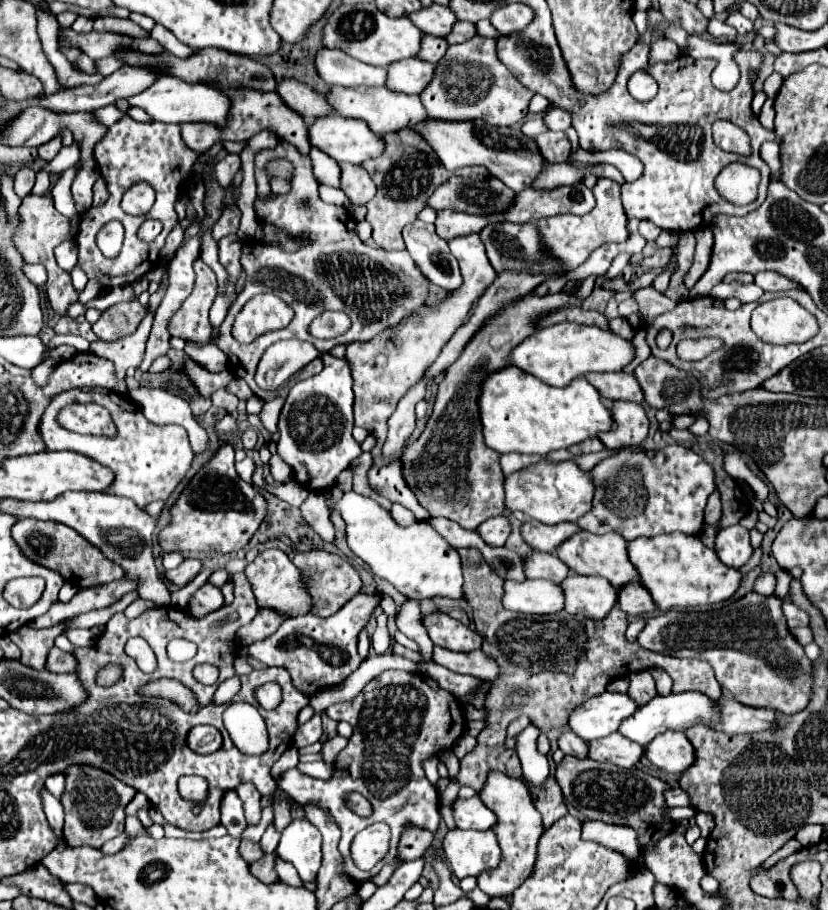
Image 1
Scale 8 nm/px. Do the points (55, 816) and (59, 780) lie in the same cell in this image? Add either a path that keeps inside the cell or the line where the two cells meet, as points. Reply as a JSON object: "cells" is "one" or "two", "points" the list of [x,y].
{"cells":"two","points":[[45,789],[48,789],[48,792],[50,792],[50,794],[53,794],[56,798],[61,799]]}

